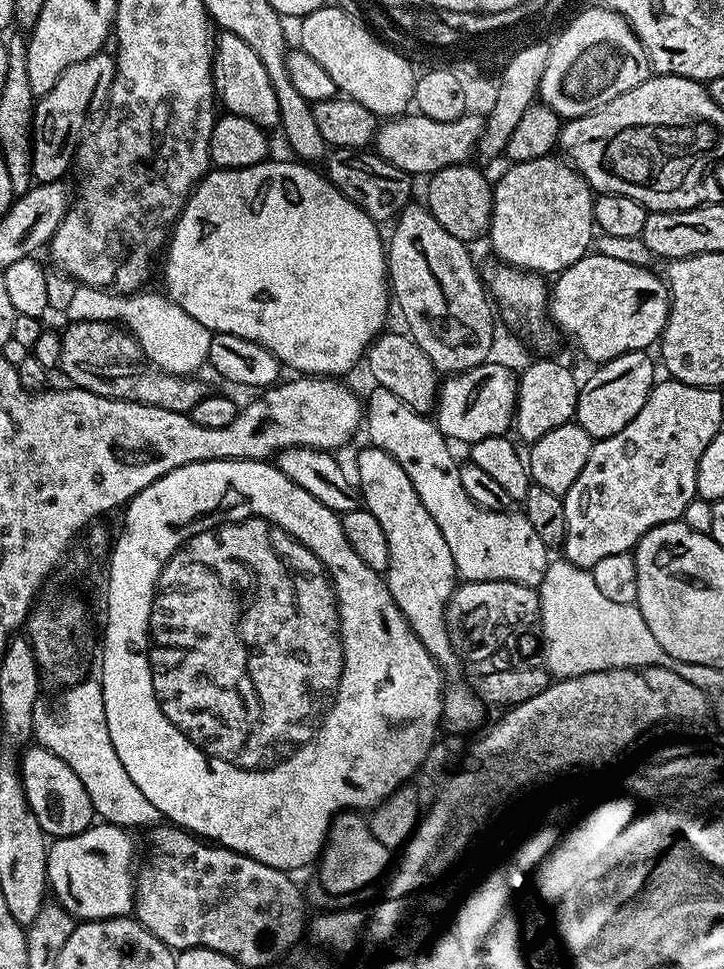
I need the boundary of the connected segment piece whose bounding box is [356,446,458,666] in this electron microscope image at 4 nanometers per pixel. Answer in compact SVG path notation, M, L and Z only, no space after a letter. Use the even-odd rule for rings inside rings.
M367 447L356 456L356 468L360 471L358 487L363 507L374 514L374 518L382 522L382 530L386 530L390 550L386 573L388 589L398 610L402 610L406 622L414 630L418 642L422 642L422 646L426 646L428 653L437 657L441 665L447 666L458 660L444 617L448 599L458 583L450 546L446 546L446 538L442 538L438 522L430 518L430 510L422 506L422 498L418 498L414 482L406 478L406 470L402 470L402 466L398 466L398 462L386 450Z

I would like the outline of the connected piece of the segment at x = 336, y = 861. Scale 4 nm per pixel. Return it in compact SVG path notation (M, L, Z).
M342 810L333 817L318 863L319 885L336 895L351 895L372 882L377 883L388 870L392 852L374 838L369 821L359 811Z

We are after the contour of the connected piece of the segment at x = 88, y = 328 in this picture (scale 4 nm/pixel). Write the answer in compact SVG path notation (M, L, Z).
M74 320L67 325L68 329L63 329L60 341L62 342L62 354L60 355L60 363L58 365L59 371L64 371L69 376L71 383L77 388L85 388L90 390L94 394L99 396L105 396L106 398L114 398L115 400L129 400L130 402L142 402L143 404L149 404L150 406L162 406L168 410L174 410L175 412L187 412L191 413L192 409L196 407L196 403L201 400L206 394L206 388L200 380L200 378L193 378L192 376L175 376L172 372L164 372L156 364L149 360L147 354L140 349L140 344L137 342L135 336L131 332L125 330L123 327L117 326L115 323L106 320Z

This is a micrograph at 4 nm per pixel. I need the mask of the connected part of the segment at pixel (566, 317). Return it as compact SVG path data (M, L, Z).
M583 256L571 264L566 271L555 277L550 288L550 316L557 329L564 332L580 347L580 352L592 362L612 360L623 352L643 352L651 349L659 341L668 321L667 283L648 268L635 264L632 260L623 260L620 256Z

